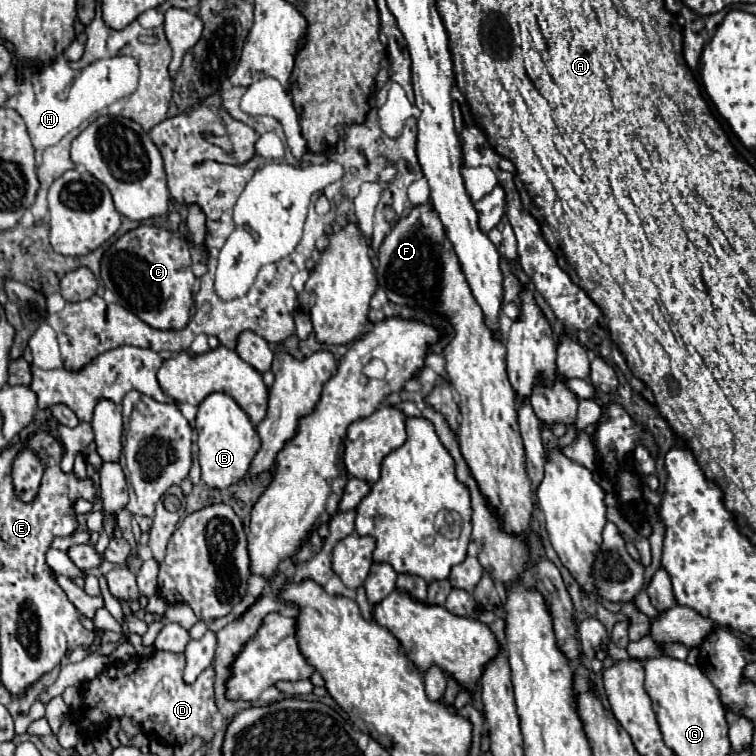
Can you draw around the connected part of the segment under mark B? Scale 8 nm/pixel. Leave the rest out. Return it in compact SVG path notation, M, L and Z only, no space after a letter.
M212 393L198 405L196 433L198 433L198 449L200 449L198 459L202 467L202 481L214 489L224 489L238 483L248 473L254 455L262 445L248 415L236 405L232 397L224 393Z

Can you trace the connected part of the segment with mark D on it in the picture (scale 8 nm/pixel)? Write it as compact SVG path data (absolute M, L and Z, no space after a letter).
M154 653L150 657L138 657L128 661L122 667L110 667L84 687L84 707L74 711L76 721L82 731L102 729L110 719L120 719L124 715L136 719L142 725L142 731L150 735L154 731L170 745L184 745L192 735L200 735L204 741L214 737L212 717L216 715L214 703L214 669L206 669L194 685L182 681L184 655L178 653Z

